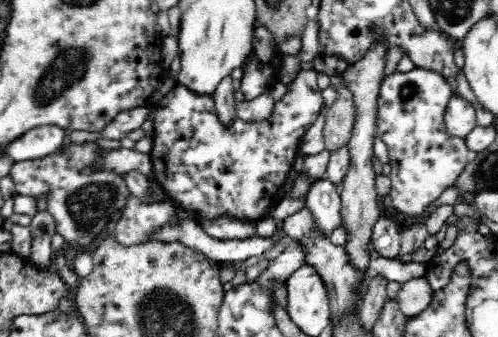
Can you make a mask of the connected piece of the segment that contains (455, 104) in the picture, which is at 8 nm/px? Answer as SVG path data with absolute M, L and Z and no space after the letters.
M454 93L443 116L447 133L464 139L471 130L477 127L475 112L476 109L472 103Z

